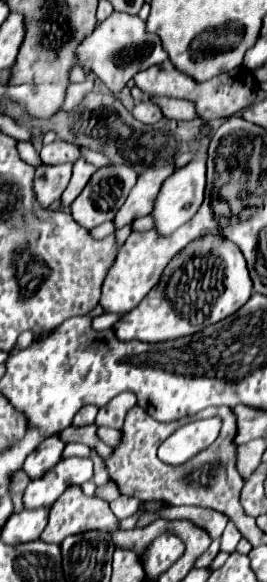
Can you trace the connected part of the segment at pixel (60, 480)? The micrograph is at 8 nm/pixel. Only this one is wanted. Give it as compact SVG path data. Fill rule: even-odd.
M80 457L62 459L44 477L28 483L24 491L24 507L26 509L50 507L58 501L58 497L66 491L70 483L86 483L92 477L94 477L94 467L90 459L80 459Z

